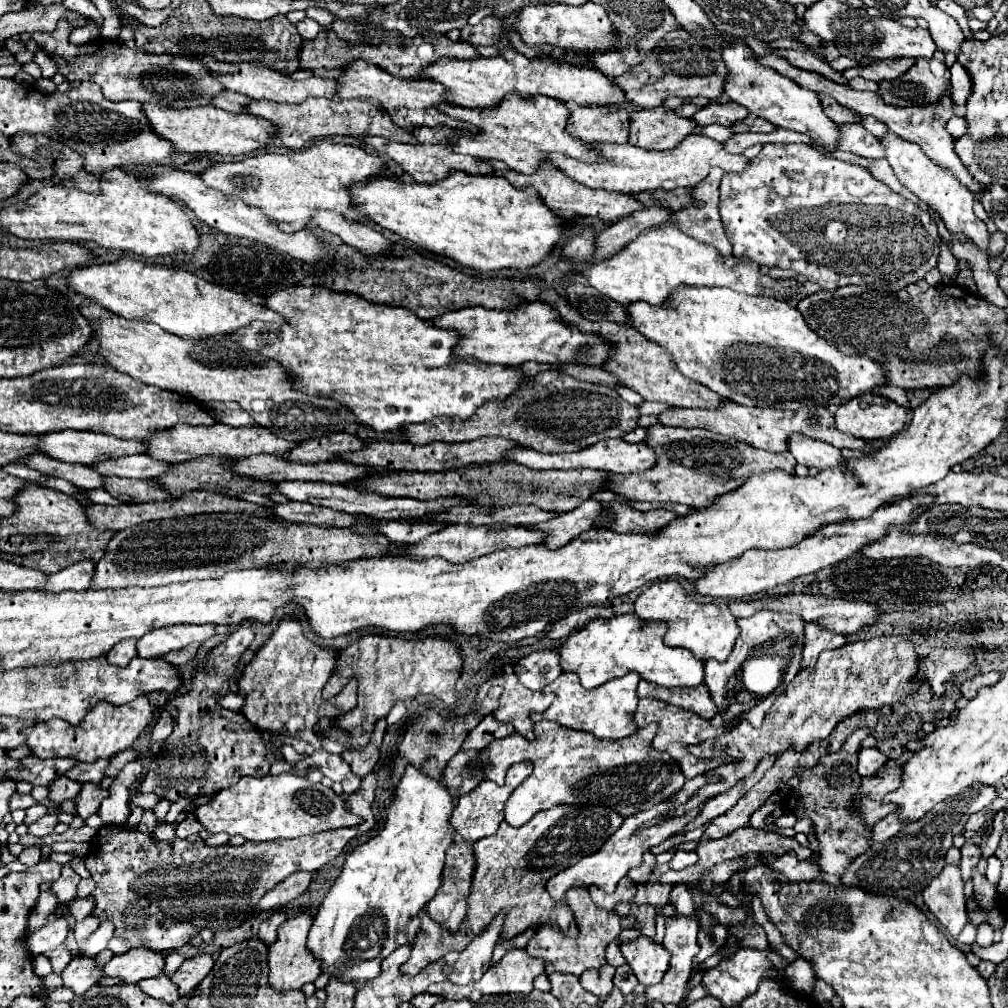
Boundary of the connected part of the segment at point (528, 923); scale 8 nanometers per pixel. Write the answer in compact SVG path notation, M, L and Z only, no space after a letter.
M553 806L551 810L539 812L529 824L521 826L521 828L513 828L507 826L507 822L503 822L503 826L499 826L497 834L481 838L479 842L475 842L473 852L475 852L475 872L473 872L473 882L471 882L471 892L467 898L467 916L461 922L459 930L455 934L449 934L443 928L433 928L433 920L425 914L419 912L421 918L421 928L419 934L413 940L413 950L411 950L411 958L401 966L401 972L407 976L415 976L419 974L427 964L437 962L445 952L449 950L465 950L465 946L479 936L497 914L505 914L505 922L503 922L503 932L501 932L501 940L511 940L513 936L525 932L527 928L539 928L541 924L555 924L555 906L557 902L551 900L551 896L545 890L545 878L549 878L555 870L551 868L551 862L575 862L595 850L599 850L599 846L603 846L603 842L623 824L623 818L607 808L607 806Z

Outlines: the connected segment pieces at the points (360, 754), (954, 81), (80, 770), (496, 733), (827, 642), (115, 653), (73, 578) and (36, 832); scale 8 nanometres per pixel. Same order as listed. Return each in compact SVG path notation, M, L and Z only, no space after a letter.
M383 718L375 724L375 730L371 734L371 742L367 744L367 750L347 750L347 754L341 754L343 760L351 766L351 772L355 776L363 778L365 774L369 774L375 768L375 764L379 760L379 748L381 748L385 730L387 730L387 724Z
M953 64L949 70L952 90L959 92L959 94L951 94L951 98L955 104L965 104L967 96L971 94L971 82L967 80L967 71L959 64Z
M79 762L65 772L65 776L69 780L75 780L75 782L101 782L103 778L103 770L109 766L109 762L93 762L91 766L79 766Z
M491 714L485 716L467 736L467 740L463 742L463 750L483 750L489 742L497 740L497 738L505 738L509 734L513 734L515 730L511 730L511 726L497 722Z
M813 622L805 624L805 640L803 640L803 662L801 668L809 668L817 662L817 656L823 650L835 650L845 644L843 634L827 632L821 626L815 626Z
M119 642L119 646L115 650L111 650L111 654L107 654L105 658L111 662L111 664L127 664L131 658L137 656L137 650L135 650L135 642Z
M81 560L81 562L57 572L57 574L49 574L47 590L61 592L61 590L91 588L93 574L95 574L95 562L93 560Z
M51 806L49 812L47 812L47 816L39 818L37 822L33 822L29 826L29 834L33 834L33 836L47 836L47 834L51 834L53 828L55 828L55 824L57 824L57 812L59 810L55 806Z

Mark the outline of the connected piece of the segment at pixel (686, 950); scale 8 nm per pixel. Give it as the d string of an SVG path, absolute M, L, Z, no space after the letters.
M667 918L665 920L665 940L663 946L671 952L671 964L661 984L647 986L647 1006L653 1002L679 1004L685 992L685 984L693 974L693 956L699 952L697 944L699 924L693 918Z

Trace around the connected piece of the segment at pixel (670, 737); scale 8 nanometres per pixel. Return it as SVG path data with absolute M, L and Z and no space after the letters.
M643 698L639 700L635 712L633 712L633 722L637 726L643 726L643 724L651 724L651 722L657 722L659 728L657 728L657 734L651 742L651 746L655 750L661 750L661 752L667 752L675 762L679 760L685 760L685 752L687 750L687 744L701 744L703 740L713 740L721 734L721 730L715 730L709 726L709 720L703 720L703 718L695 718L695 714L687 714L687 710L679 708L679 706L673 706L673 704L665 704L665 702L659 702L659 700L651 700L651 698Z

